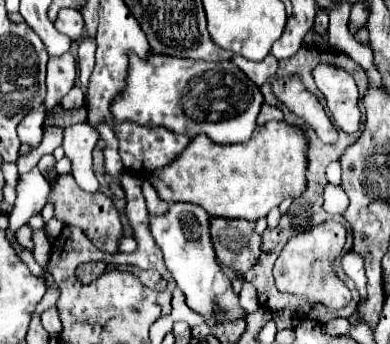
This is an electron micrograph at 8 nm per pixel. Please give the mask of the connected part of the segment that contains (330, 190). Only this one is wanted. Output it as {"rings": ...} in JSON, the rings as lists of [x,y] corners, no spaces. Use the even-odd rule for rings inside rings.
{"rings":[[[331,183],[324,188],[323,199],[323,208],[330,214],[343,214],[349,204],[349,199],[342,187]]]}

